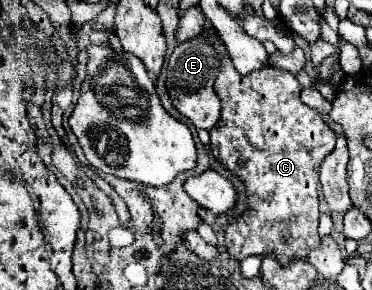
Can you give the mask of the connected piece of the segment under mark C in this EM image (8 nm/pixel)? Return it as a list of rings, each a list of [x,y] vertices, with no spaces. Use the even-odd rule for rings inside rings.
[[[211,29],[207,39],[219,49],[221,55],[221,73],[215,81],[215,91],[221,99],[221,119],[211,129],[211,149],[219,163],[223,163],[231,173],[235,173],[247,185],[249,211],[229,223],[225,239],[227,251],[237,261],[243,261],[249,255],[269,255],[273,253],[281,265],[289,265],[291,259],[305,259],[313,247],[319,245],[319,165],[323,157],[327,157],[335,149],[335,133],[325,125],[319,113],[307,107],[301,99],[301,85],[297,77],[285,69],[263,67],[261,71],[253,71],[247,77],[241,77],[229,55],[227,47],[219,39],[217,31]]]

